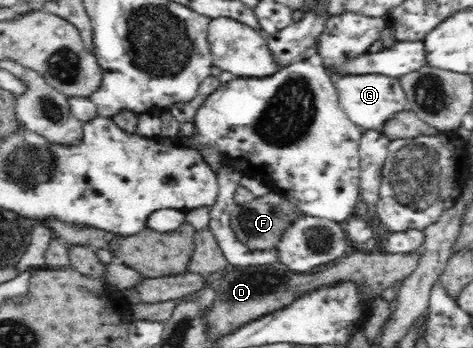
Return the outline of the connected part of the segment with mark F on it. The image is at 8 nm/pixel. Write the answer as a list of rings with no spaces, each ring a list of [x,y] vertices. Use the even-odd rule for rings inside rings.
[[[272,190],[266,195],[254,198],[251,202],[236,206],[231,213],[231,224],[240,241],[250,249],[278,249],[285,231],[296,223],[305,213],[294,205],[284,194]]]

